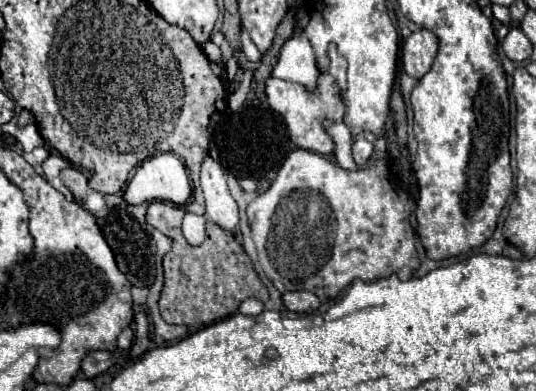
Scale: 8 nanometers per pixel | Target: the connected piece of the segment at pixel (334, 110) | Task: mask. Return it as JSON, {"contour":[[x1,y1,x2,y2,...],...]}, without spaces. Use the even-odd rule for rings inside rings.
{"contour":[[333,46,329,48,329,58,331,58,329,74,319,74,317,90,313,94,309,94,307,90,301,90,301,86,297,86,293,82,285,82,285,80,277,80,277,78,265,80,267,102,277,114,283,116,283,120,289,128,291,142,297,148,311,150,317,154,331,154,333,152,333,140,321,130,321,124,319,124,321,118,343,120,343,114,345,114,345,106,341,106,341,100,337,98,337,88,345,86,345,60,337,54,337,50,333,50]]}

